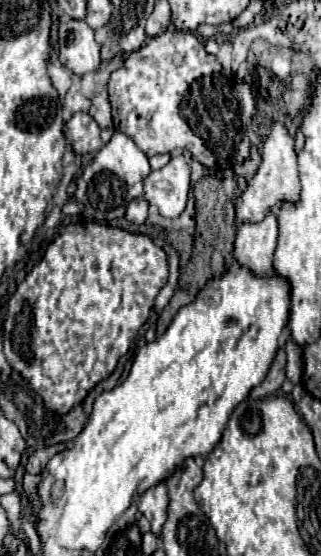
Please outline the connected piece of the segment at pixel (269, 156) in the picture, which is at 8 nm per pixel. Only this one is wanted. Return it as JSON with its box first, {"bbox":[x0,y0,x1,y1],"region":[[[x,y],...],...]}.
{"bbox":[236,124,300,222],"region":[[[274,124],[262,150],[262,164],[252,178],[250,186],[236,200],[236,222],[260,222],[268,212],[278,212],[282,202],[296,204],[300,200],[300,180],[298,180],[298,164],[294,152],[294,138],[280,124]]]}

